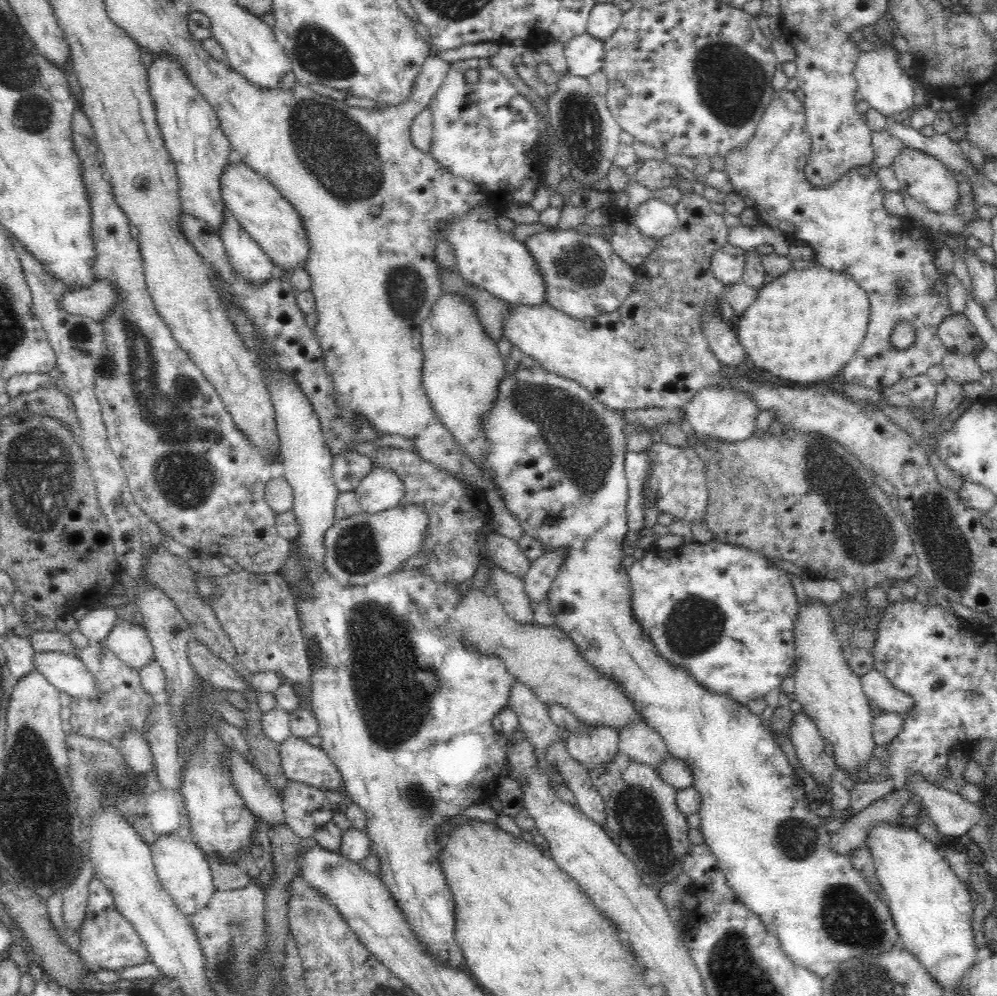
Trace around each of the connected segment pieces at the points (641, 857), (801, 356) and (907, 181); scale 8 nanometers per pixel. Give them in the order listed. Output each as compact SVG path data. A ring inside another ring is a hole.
M614 753L612 760L600 766L588 768L588 776L594 788L598 790L605 804L607 819L605 826L615 837L619 849L637 866L637 872L649 883L670 882L682 874L682 856L688 848L688 823L677 807L676 789L664 782L657 770L646 764L634 762L628 754Z
M816 266L816 268L810 268L810 270L792 269L784 275L774 278L772 282L759 289L756 300L733 320L734 334L738 335L738 341L744 347L746 356L748 355L756 368L769 372L772 376L776 376L776 378L784 380L784 382L812 386L826 380L826 378L830 378L830 376L834 376L834 374L838 374L843 366L846 366L848 360L854 356L854 352L860 346L860 342L862 342L868 328L867 324L870 316L868 306L870 306L870 303L868 303L866 291L852 277L848 277L846 274L835 274L830 270L825 270L822 266Z
M906 147L900 156L894 160L892 169L900 184L900 189L912 196L917 202L934 213L942 214L954 212L960 198L958 181L954 173L950 172L938 160L920 150Z

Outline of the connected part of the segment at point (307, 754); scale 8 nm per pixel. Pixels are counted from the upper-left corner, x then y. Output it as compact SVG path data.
M293 735L279 746L286 778L324 791L342 791L341 772L322 748L311 746L306 739Z

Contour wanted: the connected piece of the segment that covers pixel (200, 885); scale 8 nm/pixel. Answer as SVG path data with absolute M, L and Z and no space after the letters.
M163 835L150 844L150 852L161 885L185 917L190 918L208 904L216 889L209 862L202 850L180 837Z

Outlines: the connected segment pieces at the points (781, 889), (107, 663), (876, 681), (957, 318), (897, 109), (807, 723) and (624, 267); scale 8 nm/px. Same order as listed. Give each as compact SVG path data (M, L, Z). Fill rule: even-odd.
M535 364L529 370L519 367L518 371L513 375L506 375L498 385L498 398L494 401L494 407L485 416L483 420L483 430L489 442L491 442L491 451L483 460L481 468L490 468L494 472L493 482L497 484L501 498L504 500L508 510L516 516L520 526L524 529L525 534L529 534L534 538L538 538L545 546L546 551L558 550L558 548L567 548L567 557L563 562L562 568L552 581L552 586L547 592L552 613L556 618L557 628L562 629L568 637L572 639L574 645L578 647L578 651L582 653L583 658L592 663L598 671L606 677L610 677L618 683L625 693L631 698L634 706L640 711L645 718L647 725L658 732L658 735L664 739L664 743L668 745L668 751L676 758L682 759L692 769L694 775L694 787L700 793L702 804L699 810L701 820L700 831L703 834L704 842L710 847L710 850L716 855L716 860L724 873L728 886L737 894L737 897L764 923L770 934L778 937L781 942L782 950L791 958L796 968L806 968L810 972L818 975L822 980L824 976L828 976L832 970L836 970L836 966L848 958L856 958L856 956L878 956L882 952L892 950L899 943L899 932L897 931L891 910L887 899L877 894L872 889L872 885L863 878L858 872L849 854L838 854L831 849L831 834L826 830L824 822L816 822L818 815L810 810L810 800L806 798L806 793L802 786L797 785L797 778L792 769L792 765L788 763L788 759L780 750L780 746L774 742L770 731L764 727L760 717L754 715L746 705L736 703L734 699L726 694L710 693L706 691L692 676L682 668L671 666L658 651L655 650L654 644L642 633L638 622L634 619L631 610L632 595L630 595L630 581L628 581L627 569L622 566L622 540L626 534L626 500L628 498L628 485L626 473L624 470L624 454L626 454L627 437L622 431L624 421L620 411L608 410L600 402L597 402L584 387L576 383L576 381L568 380L554 373L548 373Z
M90 641L87 648L78 649L78 658L94 675L96 685L102 692L92 699L75 698L72 700L69 704L71 717L68 727L82 736L110 742L110 744L113 739L120 739L120 734L126 728L137 728L142 731L146 716L155 704L152 695L142 689L139 671L125 666L105 646L104 642L100 641Z
M874 669L859 678L861 688L876 709L901 715L913 711L913 698L892 686L882 672Z
M952 313L937 330L946 352L956 355L969 355L976 350L981 340L976 328L968 321L966 315Z
M874 42L861 47L861 53L855 62L853 70L857 80L857 91L872 109L880 112L886 120L898 113L905 113L915 106L914 85L908 76L896 63L896 53L893 45L874 46Z
M804 712L794 714L788 737L796 749L800 764L820 786L830 792L830 776L837 774L836 765L832 756L825 754L825 740L821 738L814 721Z
M575 228L543 229L538 233L527 236L522 243L534 258L542 281L544 281L544 302L550 307L574 319L587 319L606 315L615 311L626 296L631 294L637 279L636 273L618 254L614 252L611 244L603 237L596 234L583 233Z

